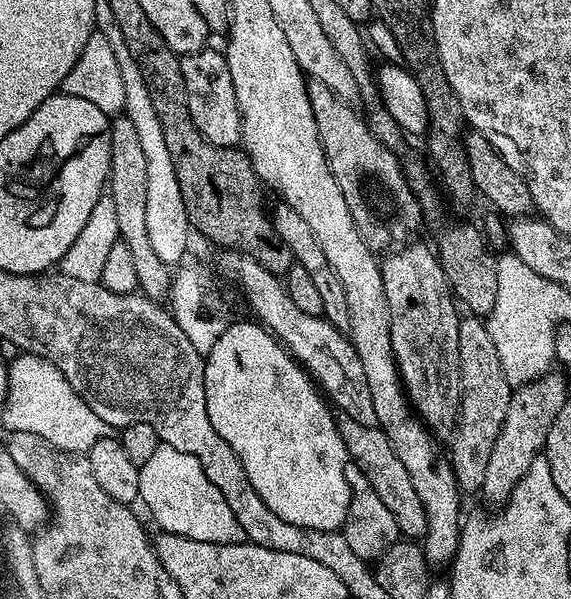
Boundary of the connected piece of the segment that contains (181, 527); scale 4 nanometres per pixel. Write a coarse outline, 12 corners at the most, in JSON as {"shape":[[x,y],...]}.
{"shape":[[160,443],[139,499],[160,532],[244,542],[201,461]]}

